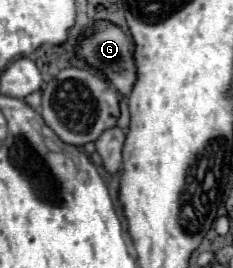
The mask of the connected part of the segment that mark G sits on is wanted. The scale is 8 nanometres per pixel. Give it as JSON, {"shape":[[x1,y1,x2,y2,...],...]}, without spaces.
{"shape":[[96,22,96,32,82,40,76,52,86,58,92,68,98,68,100,74,112,82,122,96,130,94,136,80,136,68,132,38,128,32,108,22]]}

